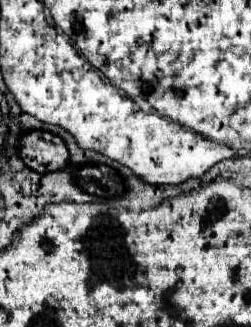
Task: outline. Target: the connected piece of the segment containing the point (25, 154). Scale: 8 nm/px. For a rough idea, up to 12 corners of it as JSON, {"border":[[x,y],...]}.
{"border":[[29,131],[19,157],[29,169],[51,173],[67,165],[59,135]]}

